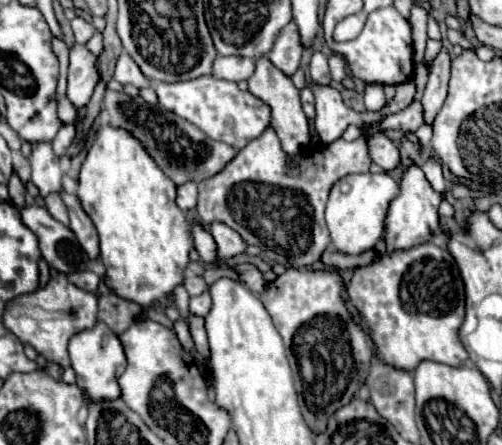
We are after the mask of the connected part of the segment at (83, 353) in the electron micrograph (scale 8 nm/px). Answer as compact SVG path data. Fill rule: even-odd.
M101 320L93 328L87 328L85 332L77 332L73 340L69 340L69 356L71 356L71 366L77 374L77 386L87 390L91 398L95 400L113 400L121 394L117 378L123 374L127 360L125 360L125 348L121 348L121 338L113 336Z

